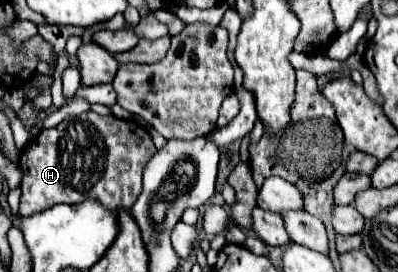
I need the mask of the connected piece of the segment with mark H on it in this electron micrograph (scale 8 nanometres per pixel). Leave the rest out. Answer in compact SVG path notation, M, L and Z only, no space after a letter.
M96 112L68 116L58 126L42 130L22 148L20 168L24 178L18 212L22 218L28 218L62 202L90 198L102 200L106 208L132 208L142 192L142 172L154 152L156 146L148 130L134 120L100 116Z

